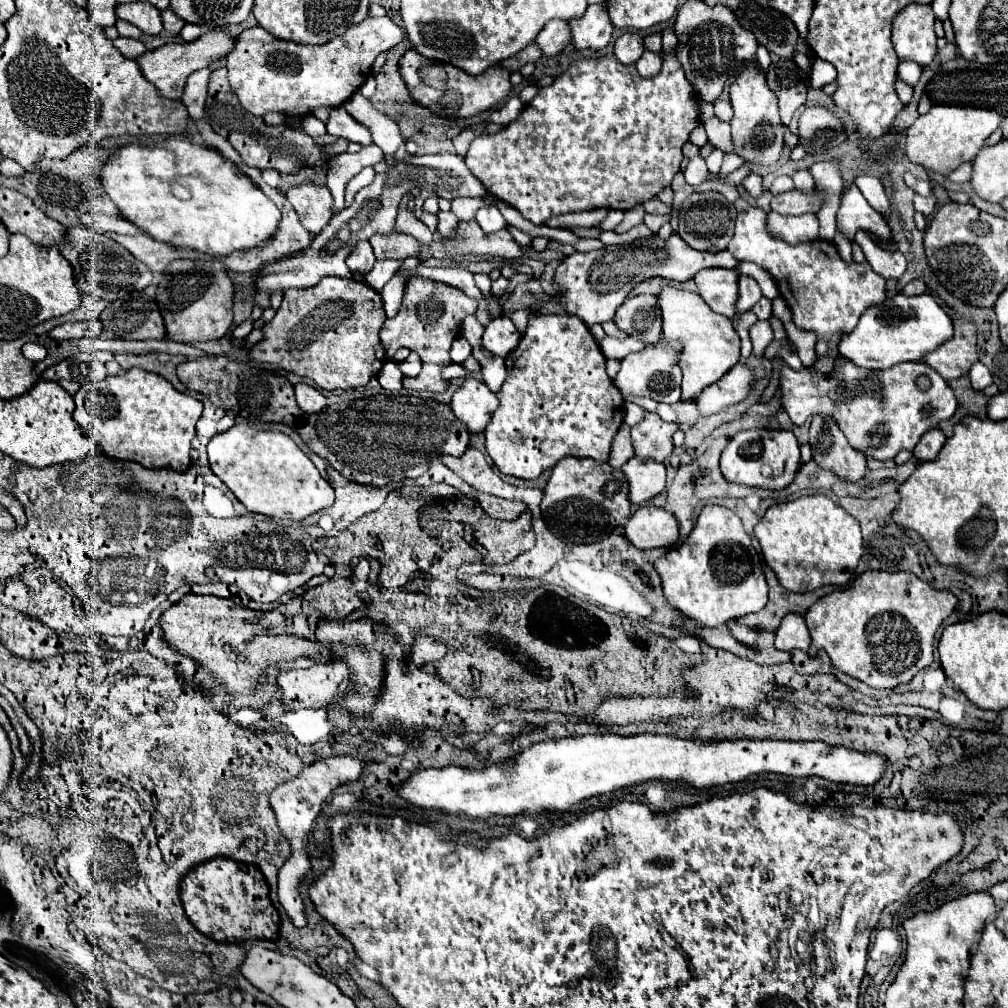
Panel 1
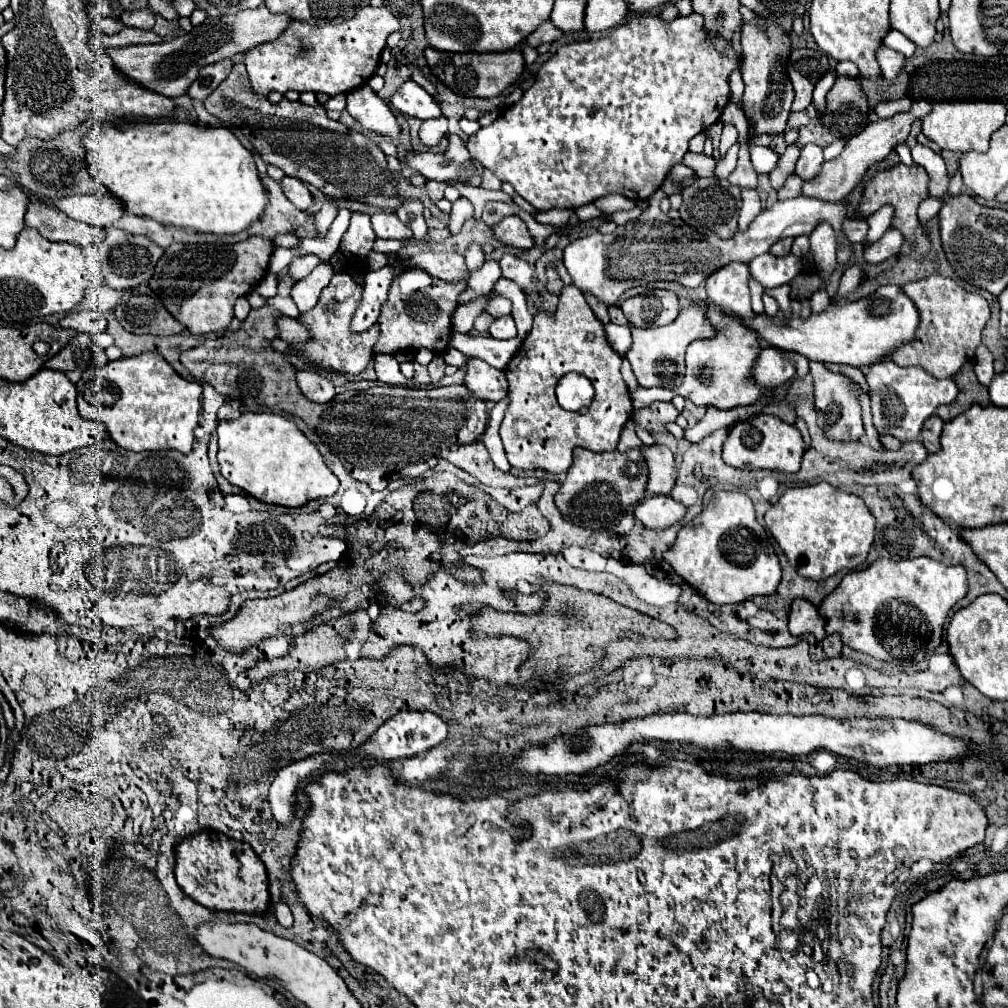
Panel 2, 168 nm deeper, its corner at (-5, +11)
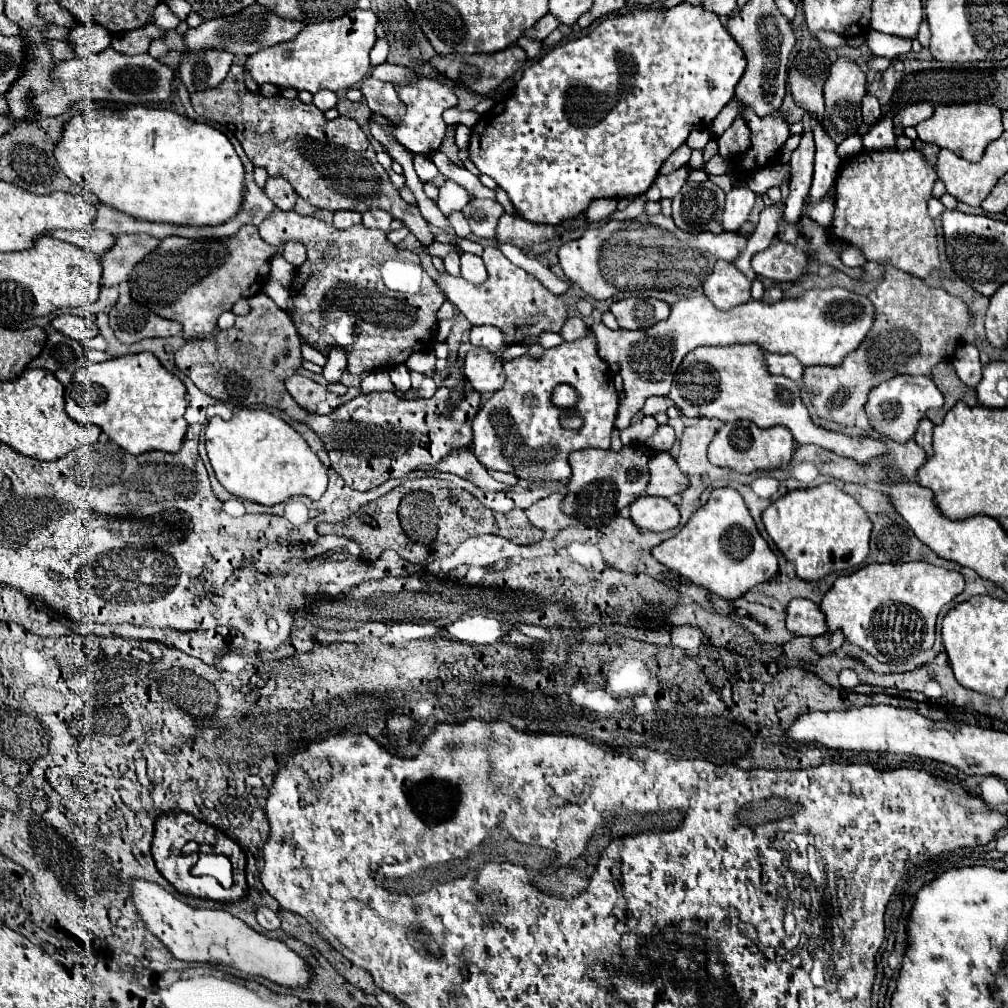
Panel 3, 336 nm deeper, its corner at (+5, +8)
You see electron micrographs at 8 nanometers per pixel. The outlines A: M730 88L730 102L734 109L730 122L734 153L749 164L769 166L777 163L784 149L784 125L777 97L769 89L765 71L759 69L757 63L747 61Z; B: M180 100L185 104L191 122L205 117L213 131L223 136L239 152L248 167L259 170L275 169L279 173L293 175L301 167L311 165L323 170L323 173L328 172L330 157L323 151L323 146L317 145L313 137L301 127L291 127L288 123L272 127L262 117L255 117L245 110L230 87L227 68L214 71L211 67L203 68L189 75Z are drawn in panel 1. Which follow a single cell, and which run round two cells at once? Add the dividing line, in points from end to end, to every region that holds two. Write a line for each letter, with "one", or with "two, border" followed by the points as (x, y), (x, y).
A: one
B: two, border (212, 71), (207, 86), (203, 110), (204, 116)

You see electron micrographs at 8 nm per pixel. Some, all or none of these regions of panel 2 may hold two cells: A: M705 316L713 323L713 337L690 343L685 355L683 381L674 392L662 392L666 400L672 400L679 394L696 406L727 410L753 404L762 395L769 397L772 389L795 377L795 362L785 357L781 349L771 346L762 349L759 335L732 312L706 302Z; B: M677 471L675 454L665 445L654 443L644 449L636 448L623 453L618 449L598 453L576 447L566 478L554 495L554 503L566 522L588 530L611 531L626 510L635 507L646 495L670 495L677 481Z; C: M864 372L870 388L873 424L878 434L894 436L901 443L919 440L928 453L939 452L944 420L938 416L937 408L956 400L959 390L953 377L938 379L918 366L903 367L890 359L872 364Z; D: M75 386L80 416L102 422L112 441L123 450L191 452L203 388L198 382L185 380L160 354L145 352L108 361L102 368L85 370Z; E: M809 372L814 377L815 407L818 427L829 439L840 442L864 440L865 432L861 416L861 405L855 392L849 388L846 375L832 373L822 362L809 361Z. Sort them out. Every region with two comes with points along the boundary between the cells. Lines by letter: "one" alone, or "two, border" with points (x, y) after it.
A: two, border (761, 348), (752, 364), (751, 379), (771, 390)
B: two, border (641, 449), (641, 456), (645, 461), (647, 470), (645, 488), (648, 493)
C: two, border (936, 413), (930, 415), (923, 422), (918, 439)
D: one
E: one

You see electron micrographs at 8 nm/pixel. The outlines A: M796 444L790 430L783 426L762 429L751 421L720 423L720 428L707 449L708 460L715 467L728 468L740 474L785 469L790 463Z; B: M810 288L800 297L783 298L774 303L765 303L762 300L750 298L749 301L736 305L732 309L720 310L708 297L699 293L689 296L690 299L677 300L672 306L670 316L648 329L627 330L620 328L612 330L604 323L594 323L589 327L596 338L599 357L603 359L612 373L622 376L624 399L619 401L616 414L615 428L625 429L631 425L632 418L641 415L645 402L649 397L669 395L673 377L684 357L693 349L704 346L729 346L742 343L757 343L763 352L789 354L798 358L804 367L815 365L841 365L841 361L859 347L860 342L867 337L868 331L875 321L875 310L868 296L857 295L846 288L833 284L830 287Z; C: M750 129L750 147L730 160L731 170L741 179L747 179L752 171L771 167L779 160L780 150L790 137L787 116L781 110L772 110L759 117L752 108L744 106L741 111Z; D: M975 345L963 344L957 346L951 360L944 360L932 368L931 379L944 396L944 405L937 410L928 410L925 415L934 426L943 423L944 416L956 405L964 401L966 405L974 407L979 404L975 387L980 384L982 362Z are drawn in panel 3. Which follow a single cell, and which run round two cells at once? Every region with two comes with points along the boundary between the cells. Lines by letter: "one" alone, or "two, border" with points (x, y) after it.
A: one
B: one
C: one
D: two, border (951, 360), (951, 365), (957, 376), (964, 383), (974, 388)

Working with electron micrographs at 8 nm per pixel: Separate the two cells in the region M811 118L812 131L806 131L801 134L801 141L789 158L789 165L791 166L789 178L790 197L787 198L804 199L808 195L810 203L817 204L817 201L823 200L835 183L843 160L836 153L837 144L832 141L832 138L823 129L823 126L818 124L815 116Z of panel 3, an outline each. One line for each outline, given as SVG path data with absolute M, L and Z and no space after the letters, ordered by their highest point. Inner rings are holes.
M815 116L811 118L811 132L815 142L815 158L813 180L808 196L811 204L817 204L817 201L823 200L835 183L843 160L836 153L837 144L832 141L823 126L818 124Z
M806 131L801 134L801 141L789 158L791 174L789 178L790 197L787 197L788 199L804 199L809 194L813 180L814 158L813 134Z

